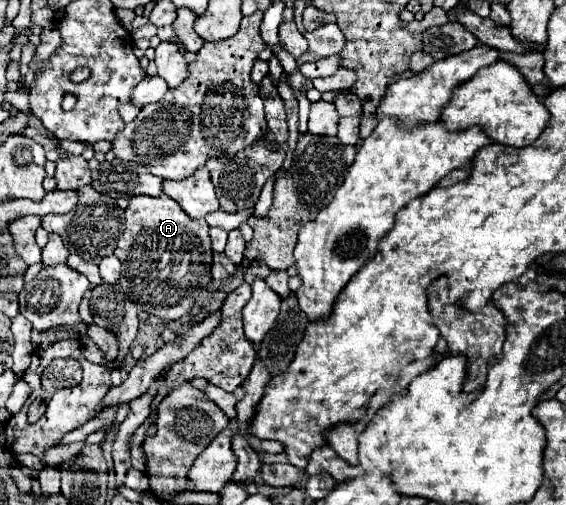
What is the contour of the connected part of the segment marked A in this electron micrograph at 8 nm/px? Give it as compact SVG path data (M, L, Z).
M132 196L126 208L126 232L120 236L114 254L122 262L120 288L138 306L138 310L164 320L178 320L192 314L194 308L206 302L210 270L212 270L212 248L210 248L210 226L206 220L192 220L170 196Z

